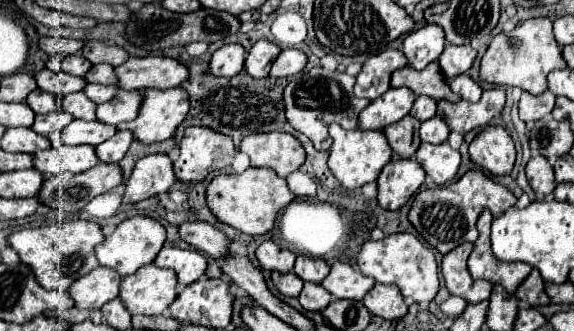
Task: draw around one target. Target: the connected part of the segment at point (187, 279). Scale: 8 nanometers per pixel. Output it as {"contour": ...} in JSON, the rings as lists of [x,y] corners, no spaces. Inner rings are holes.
{"contour":[[[163,248],[155,258],[155,264],[161,268],[173,268],[181,286],[189,286],[199,280],[207,268],[207,262],[201,252],[181,248]]]}

